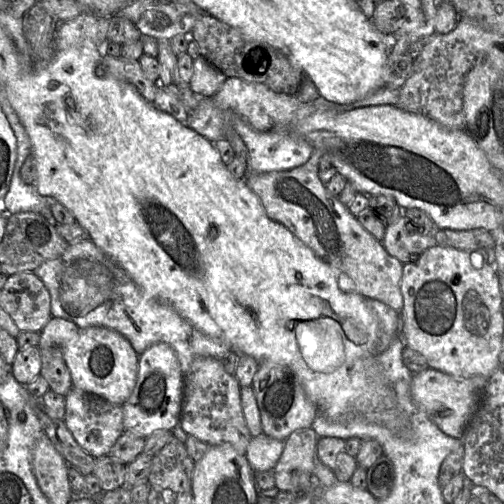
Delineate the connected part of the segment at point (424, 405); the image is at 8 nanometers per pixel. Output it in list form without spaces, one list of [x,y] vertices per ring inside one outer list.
[[[428,368],[412,376],[410,390],[414,402],[428,418],[446,435],[462,438],[464,431],[477,410],[481,393],[488,377],[477,375],[471,378],[457,377],[445,372]]]

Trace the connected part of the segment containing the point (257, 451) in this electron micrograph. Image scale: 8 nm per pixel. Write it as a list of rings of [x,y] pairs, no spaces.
[[[264,433],[251,437],[246,457],[254,472],[273,470],[284,447],[284,441],[269,437]]]

